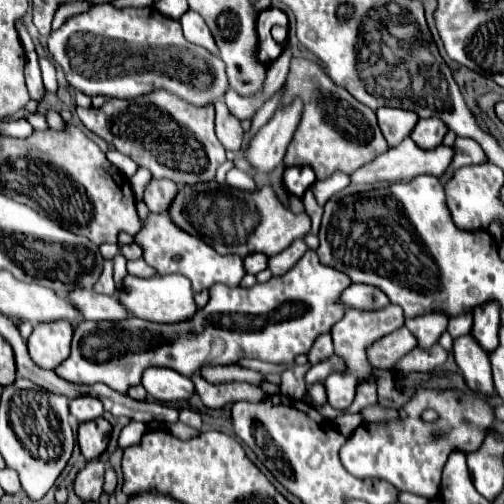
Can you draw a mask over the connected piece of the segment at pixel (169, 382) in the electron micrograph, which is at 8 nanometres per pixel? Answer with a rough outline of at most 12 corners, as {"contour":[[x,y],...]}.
{"contour":[[165,367],[143,373],[143,387],[157,401],[189,401],[195,385]]}

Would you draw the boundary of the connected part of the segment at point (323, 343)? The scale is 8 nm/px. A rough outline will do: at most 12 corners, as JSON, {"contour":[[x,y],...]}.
{"contour":[[331,335],[317,337],[309,361],[319,363],[333,355]]}

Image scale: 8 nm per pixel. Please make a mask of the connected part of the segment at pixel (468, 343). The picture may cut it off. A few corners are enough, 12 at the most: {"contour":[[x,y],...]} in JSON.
{"contour":[[471,335],[453,355],[467,387],[495,397],[489,355]]}

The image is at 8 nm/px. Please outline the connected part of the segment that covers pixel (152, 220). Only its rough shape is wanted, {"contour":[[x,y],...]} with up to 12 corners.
{"contour":[[149,213],[135,243],[159,275],[185,275],[195,293],[237,287],[241,257],[219,255]]}

